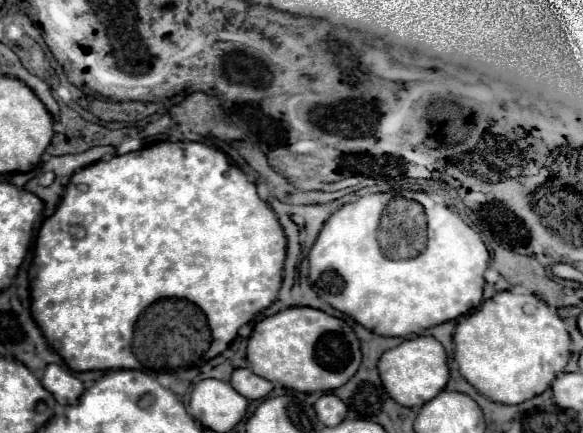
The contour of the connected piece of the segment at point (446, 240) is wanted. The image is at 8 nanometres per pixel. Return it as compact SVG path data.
M421 192L421 204L427 216L427 248L423 254L411 260L389 260L383 256L377 242L377 226L385 202L385 194L369 194L345 204L335 214L331 214L309 252L309 282L313 290L335 310L351 316L361 326L379 336L407 338L425 328L455 320L469 310L478 308L483 302L484 274L489 264L489 252L479 234L469 228L457 212L453 212L445 204L435 204L427 194Z

